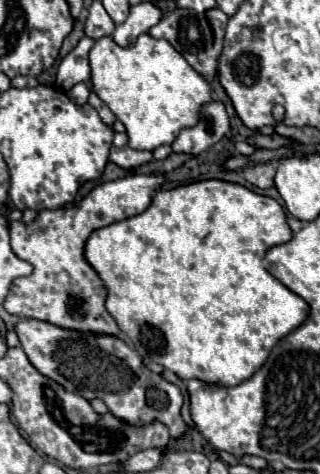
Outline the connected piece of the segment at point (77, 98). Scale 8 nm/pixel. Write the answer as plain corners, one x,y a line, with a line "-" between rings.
76,84
76,86
68,92
68,98
70,98
74,104
86,104
86,102
88,102
88,94
90,94
88,84

